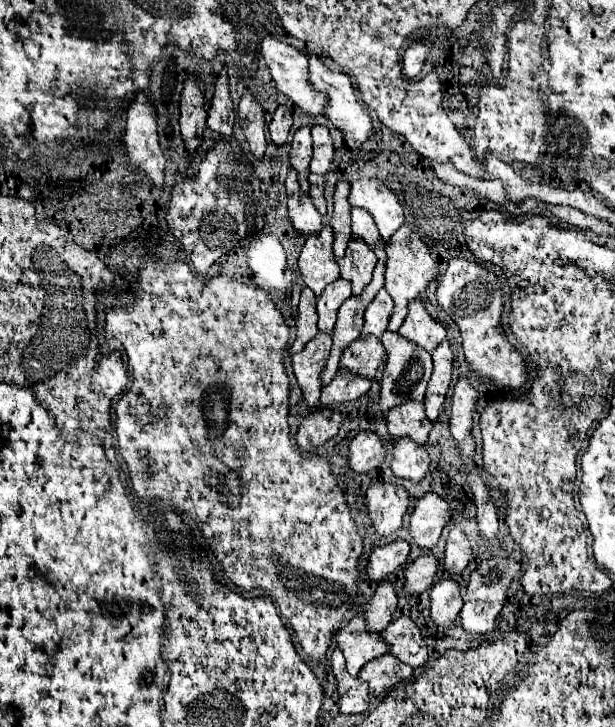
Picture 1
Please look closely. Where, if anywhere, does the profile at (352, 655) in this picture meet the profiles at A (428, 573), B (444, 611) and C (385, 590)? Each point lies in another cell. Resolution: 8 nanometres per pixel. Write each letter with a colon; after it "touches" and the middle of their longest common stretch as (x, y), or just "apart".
A: apart
B: apart
C: touches (367, 627)

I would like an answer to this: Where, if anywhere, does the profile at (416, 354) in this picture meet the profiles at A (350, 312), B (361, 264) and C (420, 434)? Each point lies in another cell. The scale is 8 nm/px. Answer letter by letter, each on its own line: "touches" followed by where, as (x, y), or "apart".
A: apart
B: apart
C: touches (402, 403)

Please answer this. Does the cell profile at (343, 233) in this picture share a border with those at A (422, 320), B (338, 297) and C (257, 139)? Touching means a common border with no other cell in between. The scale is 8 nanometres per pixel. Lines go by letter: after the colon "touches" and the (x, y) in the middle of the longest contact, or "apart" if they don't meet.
A: apart
B: apart
C: apart

